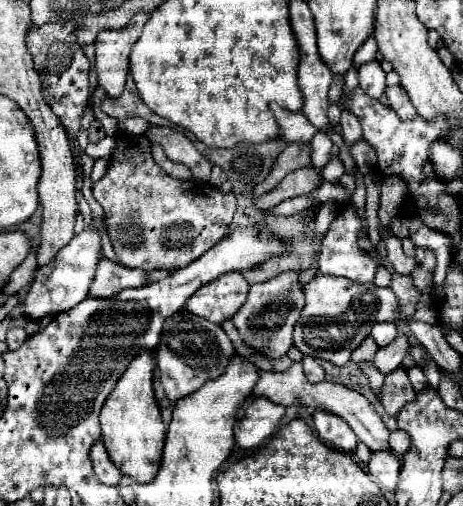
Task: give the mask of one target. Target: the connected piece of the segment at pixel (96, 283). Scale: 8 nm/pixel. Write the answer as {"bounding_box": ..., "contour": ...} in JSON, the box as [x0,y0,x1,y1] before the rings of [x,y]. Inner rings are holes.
{"bounding_box":[88,259,148,299],"contour":[[[102,259],[100,267],[96,269],[96,279],[92,281],[92,291],[88,291],[88,295],[108,299],[108,297],[116,297],[122,289],[142,287],[146,283],[148,283],[146,271],[128,269],[110,259]]]}

